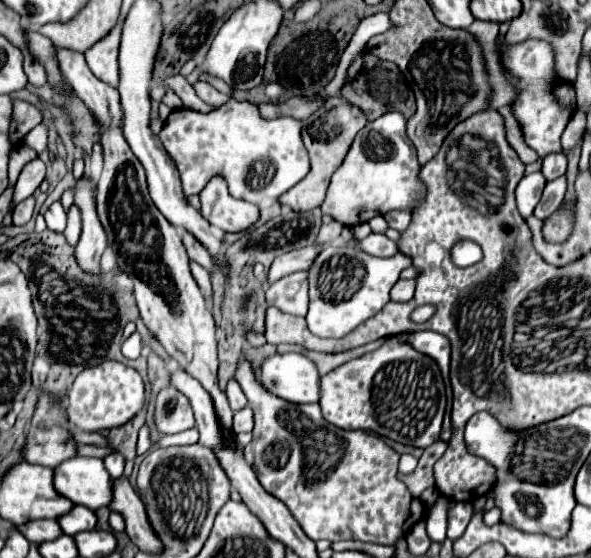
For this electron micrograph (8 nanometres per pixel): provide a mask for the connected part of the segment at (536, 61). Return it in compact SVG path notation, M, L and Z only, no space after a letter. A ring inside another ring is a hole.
M504 35L498 36L498 42L502 44L502 64L506 66L510 78L520 86L520 96L514 102L514 116L518 118L526 144L538 152L540 158L544 158L550 152L562 150L560 136L570 120L570 114L562 112L560 106L554 102L550 90L556 84L554 80L554 54L550 44L544 40L526 40L518 46L504 46Z

